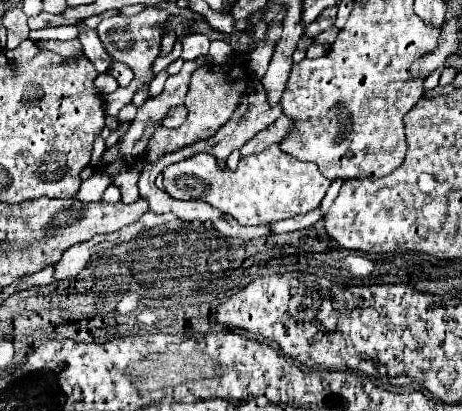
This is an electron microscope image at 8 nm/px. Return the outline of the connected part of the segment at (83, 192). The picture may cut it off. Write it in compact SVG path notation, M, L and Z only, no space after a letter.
M93 173L89 179L85 179L79 187L79 193L77 193L77 199L79 201L101 201L101 195L103 191L107 189L111 181L107 177L103 177L101 173Z

